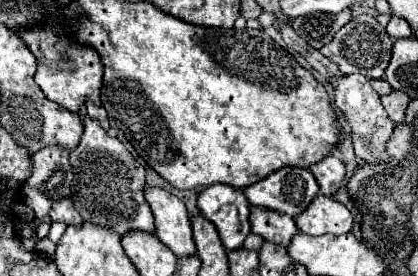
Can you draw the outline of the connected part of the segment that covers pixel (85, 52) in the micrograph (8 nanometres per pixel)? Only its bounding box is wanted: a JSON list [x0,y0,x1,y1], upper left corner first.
[20,25,102,111]

